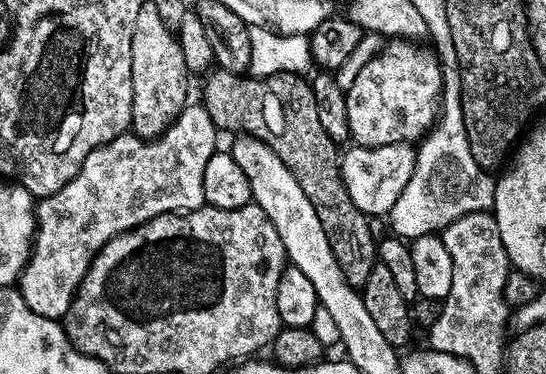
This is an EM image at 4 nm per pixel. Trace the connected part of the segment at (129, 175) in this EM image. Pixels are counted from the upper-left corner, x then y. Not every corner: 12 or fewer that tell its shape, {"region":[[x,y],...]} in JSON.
{"region":[[189,104],[119,134],[36,202],[18,279],[63,319],[114,236],[205,205],[218,131]]}

